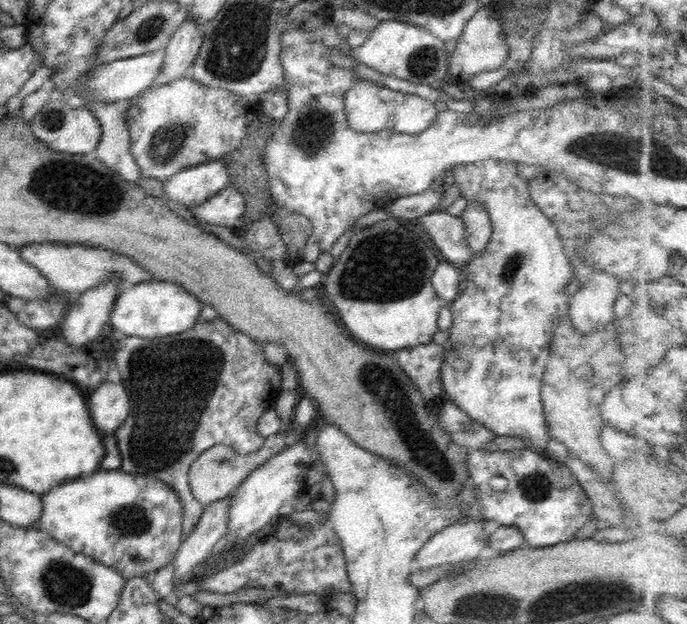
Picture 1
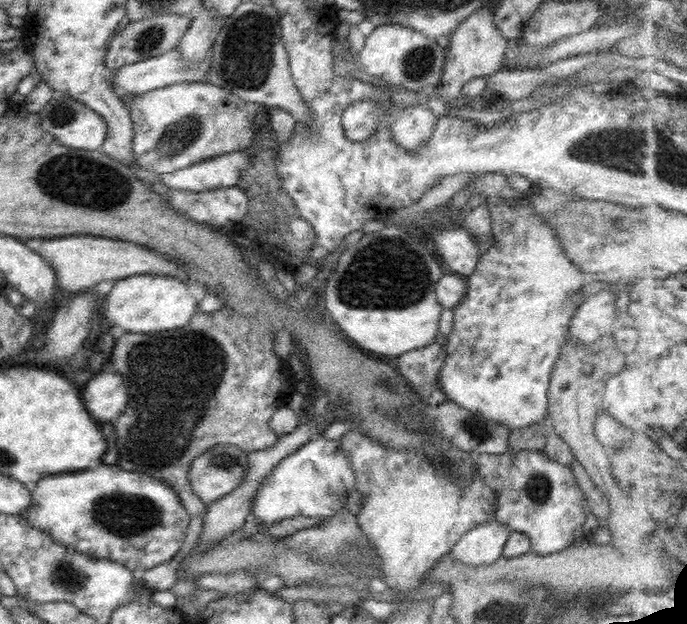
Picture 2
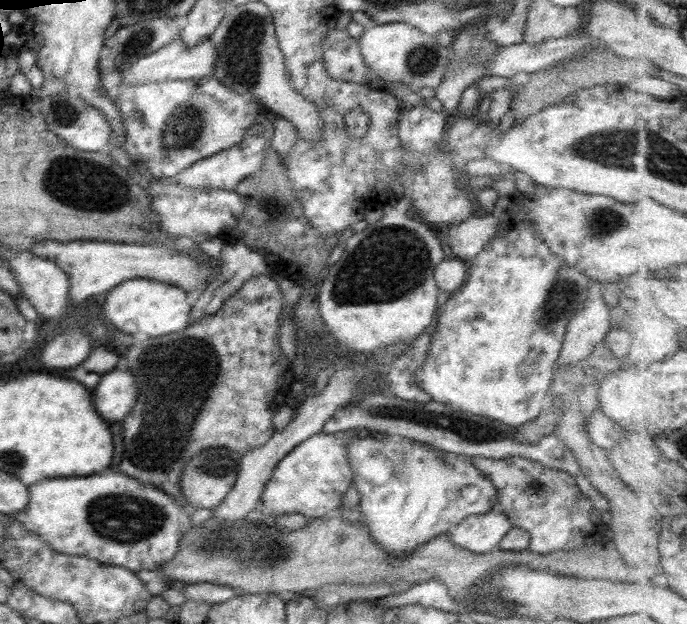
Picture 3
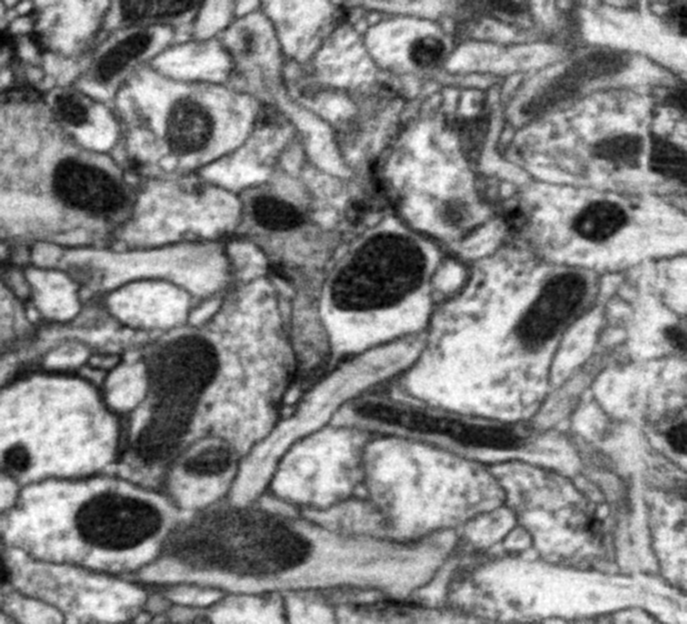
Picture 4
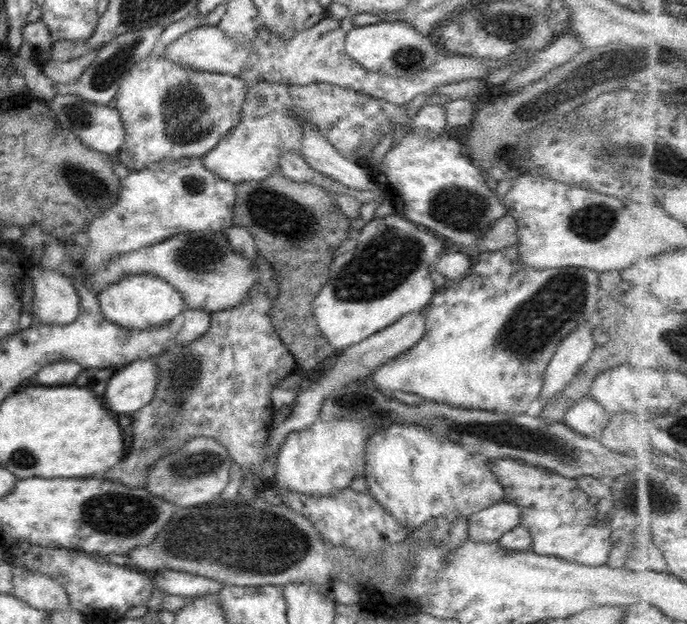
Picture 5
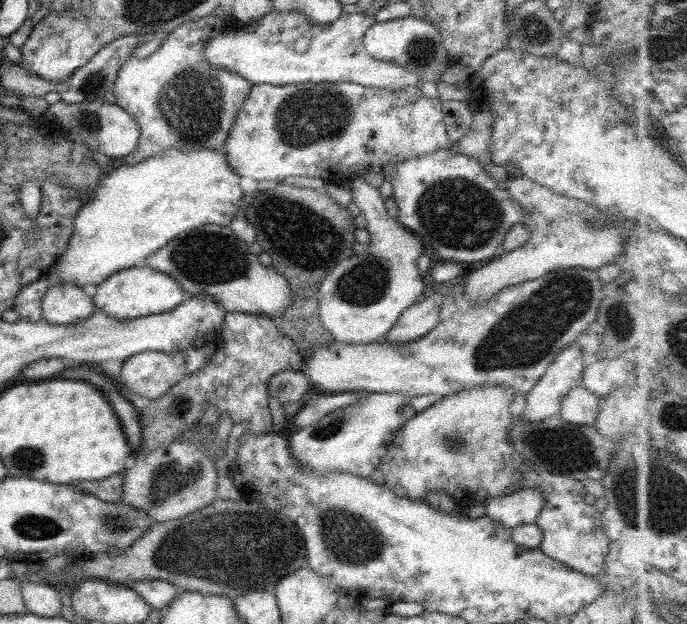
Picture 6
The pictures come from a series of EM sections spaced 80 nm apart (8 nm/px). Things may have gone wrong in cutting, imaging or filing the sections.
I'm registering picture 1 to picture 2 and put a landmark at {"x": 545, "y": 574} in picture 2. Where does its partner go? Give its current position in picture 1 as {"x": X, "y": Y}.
{"x": 543, "y": 568}

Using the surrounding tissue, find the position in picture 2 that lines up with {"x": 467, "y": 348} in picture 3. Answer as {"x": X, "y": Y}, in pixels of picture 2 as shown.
{"x": 471, "y": 350}

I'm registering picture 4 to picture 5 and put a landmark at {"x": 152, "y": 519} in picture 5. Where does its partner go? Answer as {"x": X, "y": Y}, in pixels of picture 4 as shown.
{"x": 148, "y": 528}

